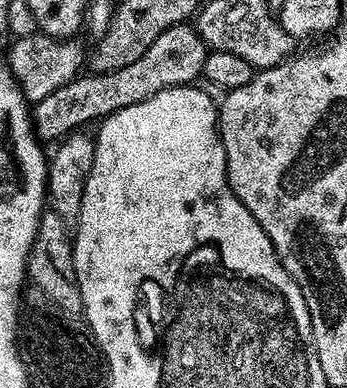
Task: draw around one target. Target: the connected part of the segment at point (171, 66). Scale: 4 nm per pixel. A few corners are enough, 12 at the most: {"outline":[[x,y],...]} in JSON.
{"outline":[[176,24],[119,70],[78,75],[34,103],[54,143],[204,73],[209,50]]}

